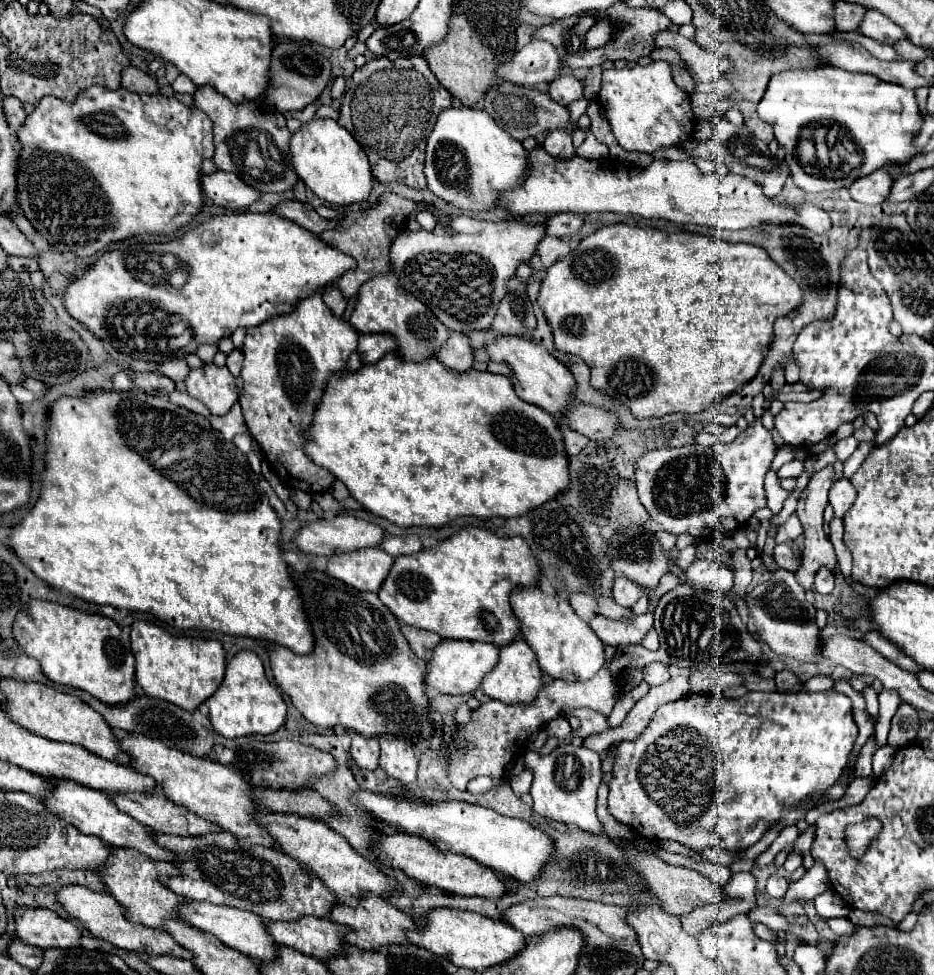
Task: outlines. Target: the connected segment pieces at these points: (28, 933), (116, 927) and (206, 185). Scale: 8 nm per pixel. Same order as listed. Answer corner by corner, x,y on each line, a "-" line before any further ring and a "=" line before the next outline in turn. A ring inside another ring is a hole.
25,909
17,915
17,935
39,949
71,949
81,945
81,931
49,909
=
65,885
59,891
59,901
95,937
101,937
101,939
113,943
115,947
145,953
145,955
173,955
173,957
181,957
181,959
193,959
193,953
187,951
185,947
181,947
167,931
153,931
153,929
149,929
149,927
145,927
141,923
131,923
125,917
125,913
127,913
125,907
121,907
109,893
89,891
87,887
81,887
81,885
=
217,171
213,175
203,175
203,191
207,199
211,199
215,205
239,211
243,207
249,207
251,203
261,199
261,193
247,183
243,183
237,175

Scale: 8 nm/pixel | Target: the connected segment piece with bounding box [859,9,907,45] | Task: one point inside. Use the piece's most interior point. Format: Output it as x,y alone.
876,25

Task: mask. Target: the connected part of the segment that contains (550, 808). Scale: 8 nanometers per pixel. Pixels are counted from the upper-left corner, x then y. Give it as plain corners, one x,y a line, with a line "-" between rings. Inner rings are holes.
561,743
549,755
539,755
539,751
527,751
523,763
525,763
525,769
533,771
533,785
531,785
533,805
531,807
537,815
547,817
551,821
579,827
581,831
587,831
593,835
607,837
595,813
597,789
603,781
599,753
585,747
573,747
571,743

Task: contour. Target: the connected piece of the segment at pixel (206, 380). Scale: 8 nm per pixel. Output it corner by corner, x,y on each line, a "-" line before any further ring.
213,363
201,369
191,369
185,385
187,393
205,403
213,415
225,415
239,397
235,377
229,373
229,369

